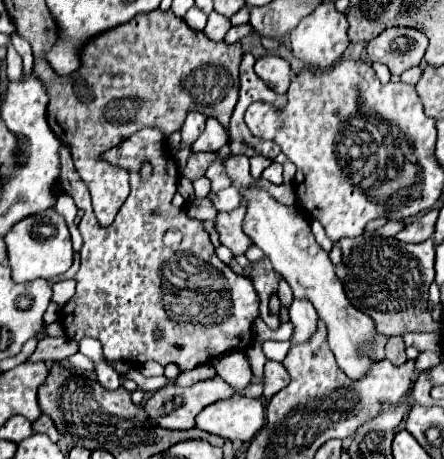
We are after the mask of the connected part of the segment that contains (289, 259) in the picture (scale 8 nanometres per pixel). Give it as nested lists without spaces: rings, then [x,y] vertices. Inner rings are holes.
[[[258,186],[240,188],[240,192],[242,192],[242,204],[246,206],[246,218],[242,222],[244,234],[252,240],[254,246],[258,246],[264,252],[264,256],[270,258],[274,270],[294,290],[294,296],[308,298],[314,304],[318,316],[328,326],[328,344],[336,356],[338,366],[350,378],[356,378],[356,380],[362,378],[374,362],[364,352],[362,352],[362,356],[358,356],[358,348],[364,350],[366,338],[376,336],[374,322],[370,316],[362,314],[348,302],[344,288],[342,288],[340,280],[336,278],[334,264],[330,262],[328,254],[314,240],[308,220],[296,206],[278,204],[266,190],[262,190]]]

